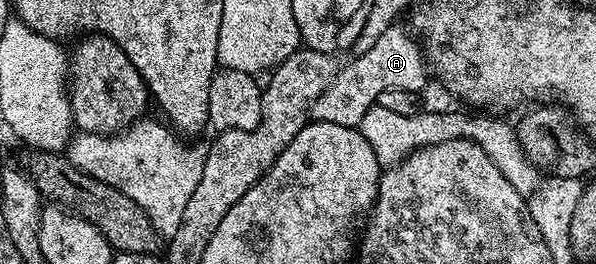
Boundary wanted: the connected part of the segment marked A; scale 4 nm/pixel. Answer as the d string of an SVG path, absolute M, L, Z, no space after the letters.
M392 26L373 42L369 50L358 53L346 65L340 67L333 82L317 98L317 102L309 113L312 121L333 122L337 126L358 128L369 110L378 101L381 90L404 88L410 92L422 93L423 87L429 80L429 65L423 55L420 41L414 35L407 36L407 32L400 26Z

